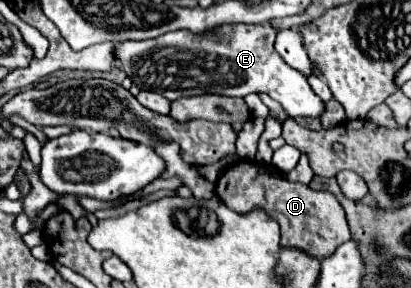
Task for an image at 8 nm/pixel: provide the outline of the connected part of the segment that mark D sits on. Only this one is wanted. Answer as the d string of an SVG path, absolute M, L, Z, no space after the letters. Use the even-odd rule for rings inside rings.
M241 161L235 167L227 167L223 177L217 181L215 185L215 195L235 213L249 213L253 209L261 209L265 211L269 217L273 217L279 227L281 227L281 247L295 247L315 259L325 259L329 257L339 245L343 245L345 241L351 239L351 231L345 219L345 211L341 207L341 203L327 191L311 191L307 185L303 183L291 183L287 181L279 171L275 171L269 165L259 165L259 163L251 163L251 161Z

